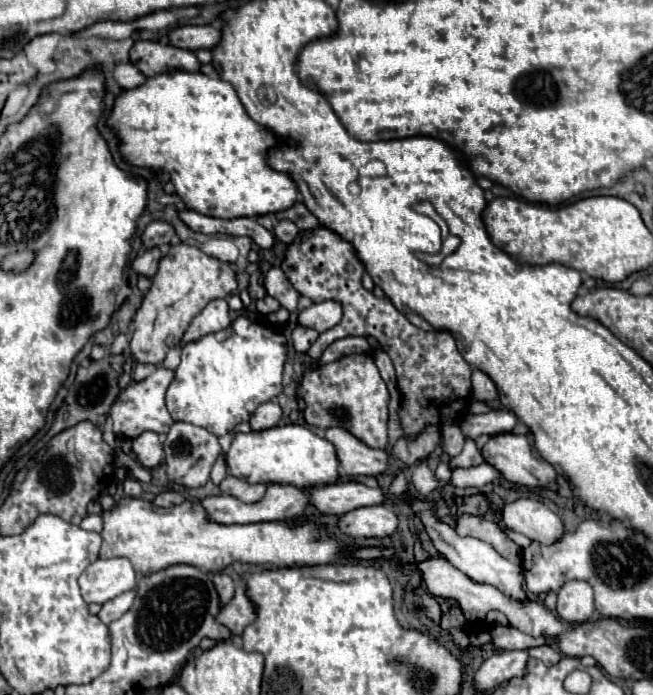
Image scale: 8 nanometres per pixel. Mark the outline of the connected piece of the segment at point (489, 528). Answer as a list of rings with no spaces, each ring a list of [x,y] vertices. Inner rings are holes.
[[[462,515],[456,521],[456,533],[460,537],[476,537],[480,541],[486,541],[508,561],[514,561],[516,565],[522,563],[522,549],[492,519],[476,517],[476,515]]]

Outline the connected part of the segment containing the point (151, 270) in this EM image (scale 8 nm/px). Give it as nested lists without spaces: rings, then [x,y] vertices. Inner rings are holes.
[[[158,247],[146,249],[142,255],[138,255],[138,257],[132,261],[132,269],[134,269],[136,273],[140,273],[140,275],[154,277],[160,259],[162,259],[162,251],[160,251]]]

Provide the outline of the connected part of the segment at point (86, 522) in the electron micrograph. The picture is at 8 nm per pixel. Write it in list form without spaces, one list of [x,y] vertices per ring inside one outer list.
[[[88,515],[88,517],[82,519],[80,527],[86,529],[86,531],[96,531],[96,533],[100,533],[100,531],[102,531],[102,519],[100,519],[100,515]]]

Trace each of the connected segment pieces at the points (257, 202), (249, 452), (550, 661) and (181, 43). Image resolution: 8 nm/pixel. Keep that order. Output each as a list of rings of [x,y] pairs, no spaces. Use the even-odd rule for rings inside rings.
[[[172,71],[150,77],[144,85],[124,91],[112,109],[108,125],[120,137],[122,157],[138,167],[150,167],[170,173],[178,197],[194,211],[218,219],[258,217],[278,213],[292,207],[298,199],[296,181],[268,165],[268,151],[280,141],[266,127],[250,119],[240,99],[234,95],[234,87],[228,81],[204,73]]]
[[[284,425],[264,431],[238,433],[226,453],[226,463],[228,471],[234,477],[246,479],[250,483],[278,483],[298,489],[330,485],[340,477],[340,461],[334,445],[302,425]]]
[[[542,645],[542,647],[528,649],[528,655],[530,655],[530,657],[540,659],[540,661],[542,661],[542,663],[546,663],[546,665],[556,665],[556,663],[562,659],[562,653],[560,653],[560,651],[556,651],[556,649],[552,649],[550,645]]]
[[[180,25],[170,31],[170,43],[190,51],[214,49],[220,43],[220,37],[222,33],[214,25]]]

